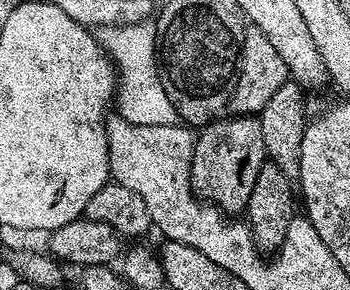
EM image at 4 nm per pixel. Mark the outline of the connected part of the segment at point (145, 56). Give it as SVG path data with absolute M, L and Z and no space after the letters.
M135 24L132 26L103 26L97 31L96 37L103 50L110 56L116 67L116 106L117 113L137 126L155 126L164 124L173 126L179 116L172 108L172 100L162 87L158 75L158 59L156 57L156 34L149 25Z

